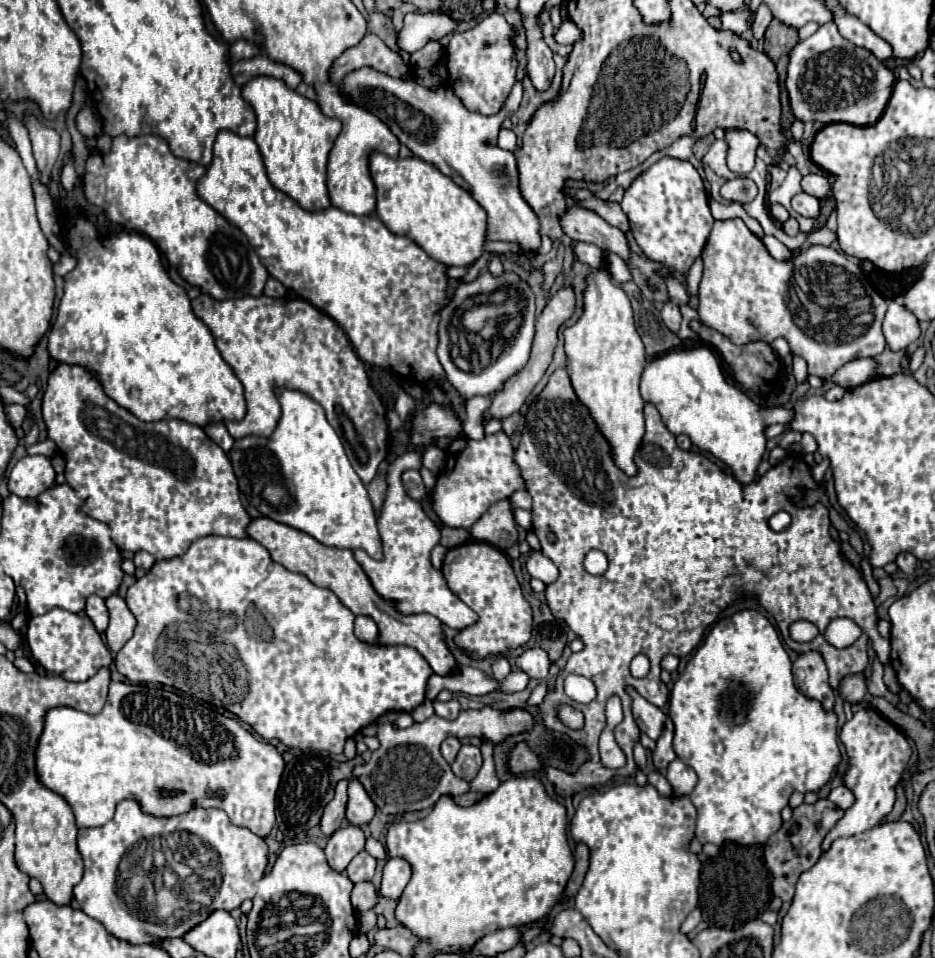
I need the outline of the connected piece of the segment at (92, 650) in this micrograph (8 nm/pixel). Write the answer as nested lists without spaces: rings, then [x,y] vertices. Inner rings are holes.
[[[54,608],[42,616],[32,616],[28,622],[26,640],[36,662],[40,662],[48,672],[62,676],[68,682],[84,682],[92,678],[102,666],[112,664],[112,652],[102,642],[98,630],[86,614],[72,614],[62,608]]]

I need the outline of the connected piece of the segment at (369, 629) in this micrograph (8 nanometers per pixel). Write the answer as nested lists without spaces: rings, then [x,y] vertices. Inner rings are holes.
[[[356,616],[356,622],[354,622],[354,632],[360,640],[368,643],[368,636],[374,636],[374,631],[378,631],[376,622],[368,616]]]

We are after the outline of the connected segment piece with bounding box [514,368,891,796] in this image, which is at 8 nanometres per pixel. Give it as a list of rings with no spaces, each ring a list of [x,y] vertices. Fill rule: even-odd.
[[[566,368],[554,370],[550,376],[546,388],[534,398],[526,412],[526,428],[522,432],[522,440],[518,444],[518,454],[514,454],[514,462],[520,468],[520,474],[524,478],[524,488],[532,496],[534,504],[534,516],[532,516],[532,532],[538,536],[542,554],[548,556],[560,570],[560,578],[546,588],[546,600],[556,618],[562,618],[572,632],[576,632],[582,642],[586,644],[582,652],[576,652],[570,656],[568,664],[562,668],[562,672],[556,678],[554,690],[546,694],[544,704],[540,708],[540,720],[546,724],[548,730],[556,730],[562,734],[568,734],[572,740],[582,742],[590,754],[592,760],[586,762],[576,774],[566,774],[556,768],[548,768],[546,776],[556,786],[556,792],[562,796],[582,792],[584,788],[604,784],[614,776],[630,776],[636,772],[636,764],[632,758],[632,746],[640,740],[640,730],[636,725],[630,704],[632,698],[626,692],[626,686],[632,686],[638,694],[642,694],[646,700],[650,700],[656,706],[664,706],[668,702],[668,688],[660,682],[660,660],[666,654],[674,656],[688,656],[696,650],[698,642],[702,640],[706,628],[718,618],[718,614],[740,594],[756,594],[760,604],[766,608],[768,614],[776,620],[784,642],[796,650],[796,652],[808,652],[818,650],[822,652],[828,672],[830,672],[830,686],[838,688],[840,680],[850,674],[858,674],[868,666],[868,654],[866,646],[871,640],[872,647],[881,663],[890,662],[891,643],[890,639],[883,638],[878,632],[878,612],[872,602],[870,590],[864,584],[860,572],[842,560],[838,542],[832,540],[828,526],[828,508],[822,504],[810,506],[810,508],[796,508],[792,502],[788,502],[788,496],[798,494],[798,486],[804,484],[808,488],[814,488],[816,482],[810,476],[810,468],[802,460],[802,454],[792,454],[770,468],[760,480],[752,482],[752,488],[744,488],[740,482],[734,480],[732,474],[724,474],[712,460],[708,460],[702,454],[696,452],[684,452],[676,446],[674,434],[668,432],[664,426],[658,410],[654,404],[644,406],[646,416],[646,434],[642,438],[642,444],[636,452],[636,476],[626,476],[614,460],[608,456],[608,440],[598,430],[594,418],[590,416],[588,408],[578,400],[574,394],[572,382],[568,378]],[[594,506],[602,512],[604,522],[594,522]],[[786,510],[792,516],[792,524],[782,530],[774,532],[768,526],[768,520],[780,512]],[[548,530],[556,532],[558,542],[550,544],[546,534]],[[598,548],[606,552],[608,556],[608,570],[602,576],[592,576],[584,570],[582,560],[592,550]],[[660,616],[674,616],[678,620],[678,626],[670,632],[658,628]],[[834,618],[852,618],[860,628],[862,636],[848,646],[846,650],[838,650],[826,642],[822,632]],[[796,620],[808,620],[816,624],[820,630],[820,636],[814,640],[800,644],[790,638],[790,624]],[[646,654],[650,660],[650,674],[642,680],[632,678],[630,662],[634,656]],[[568,674],[580,674],[590,678],[596,684],[598,698],[590,704],[576,704],[564,694],[564,678]],[[618,694],[624,704],[624,720],[616,726],[614,736],[618,746],[624,750],[628,762],[620,770],[610,770],[606,766],[598,766],[598,738],[600,732],[606,726],[604,706],[606,700]]]

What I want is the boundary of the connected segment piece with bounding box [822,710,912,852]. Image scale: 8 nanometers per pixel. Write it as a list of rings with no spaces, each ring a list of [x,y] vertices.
[[[858,710],[852,716],[852,720],[848,720],[842,726],[840,740],[846,746],[848,762],[850,762],[844,782],[846,782],[846,788],[852,790],[852,794],[856,796],[856,802],[850,810],[844,812],[844,816],[826,834],[822,842],[822,852],[826,852],[836,838],[862,834],[874,828],[876,824],[880,824],[892,812],[894,798],[896,798],[894,796],[896,784],[900,782],[902,772],[912,754],[912,748],[906,736],[890,720],[886,720],[878,710]]]

